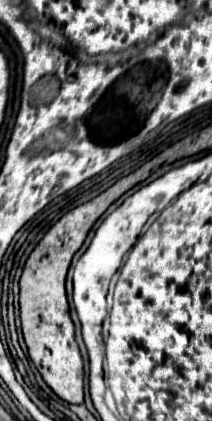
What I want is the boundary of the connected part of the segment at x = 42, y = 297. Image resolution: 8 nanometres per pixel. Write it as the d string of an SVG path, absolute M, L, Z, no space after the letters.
M154 158L142 164L132 174L120 178L114 186L110 186L106 192L96 196L94 200L76 206L68 214L64 214L40 240L40 244L32 250L32 254L26 260L22 280L20 280L20 320L22 320L22 334L24 342L28 346L28 356L36 364L38 372L42 374L44 382L52 388L52 392L66 400L68 404L82 404L84 400L84 368L82 368L82 356L78 350L78 344L74 340L74 324L70 320L68 312L68 300L64 290L66 272L70 268L70 262L74 254L84 244L90 228L94 222L130 188L144 182L150 172L156 170Z

